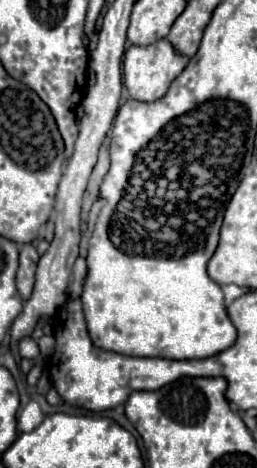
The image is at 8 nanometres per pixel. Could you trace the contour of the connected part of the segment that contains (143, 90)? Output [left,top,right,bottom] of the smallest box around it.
[123,40,188,102]

